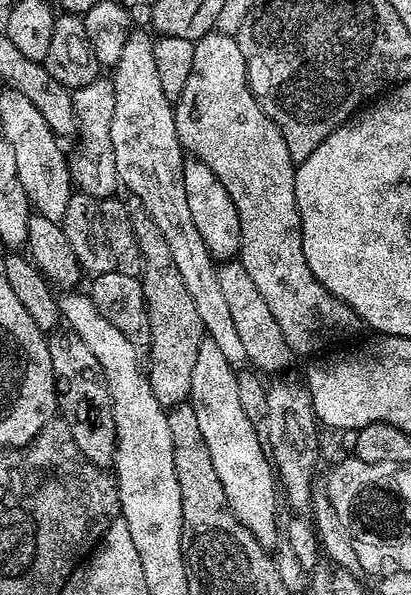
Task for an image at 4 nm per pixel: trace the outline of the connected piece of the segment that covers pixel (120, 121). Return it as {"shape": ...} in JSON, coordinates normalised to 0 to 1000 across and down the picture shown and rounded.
{"shape":[[[321,52],[304,71],[304,84],[294,84],[294,94],[275,109],[280,128],[268,129],[270,143],[280,153],[280,176],[275,178],[275,205],[270,207],[270,244],[280,261],[280,277],[290,294],[290,308],[304,318],[319,321],[316,328],[353,346],[353,353],[382,373],[392,385],[392,395],[401,398],[401,408],[411,412],[411,422],[421,427],[421,440],[450,472],[450,487],[470,499],[470,509],[479,528],[494,543],[494,556],[501,570],[528,575],[528,582],[555,602],[562,612],[589,613],[601,605],[596,580],[577,561],[567,534],[557,529],[557,513],[538,487],[538,472],[528,467],[533,459],[528,440],[499,420],[499,407],[489,407],[489,393],[470,373],[470,360],[460,360],[460,339],[450,334],[450,299],[445,297],[445,272],[450,257],[436,244],[431,218],[426,217],[426,183],[401,165],[392,151],[392,136],[382,126],[382,111],[372,104],[372,67],[353,55]]]}

